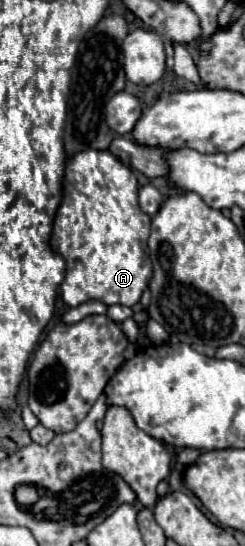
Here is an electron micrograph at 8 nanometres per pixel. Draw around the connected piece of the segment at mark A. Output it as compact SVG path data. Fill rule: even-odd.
M82 151L78 155L74 155L68 163L66 163L66 175L64 175L64 197L62 197L62 203L58 207L58 213L56 213L56 219L54 219L54 229L52 229L52 239L50 239L50 245L56 253L60 253L66 261L66 277L60 285L62 289L62 299L66 305L70 307L78 307L86 301L92 301L92 299L98 299L106 305L126 305L126 307L132 307L140 301L144 289L148 287L150 279L152 279L152 263L150 263L150 255L148 255L148 233L150 233L150 217L138 207L138 181L134 177L134 173L118 159L114 159L114 155L110 155L110 151Z

